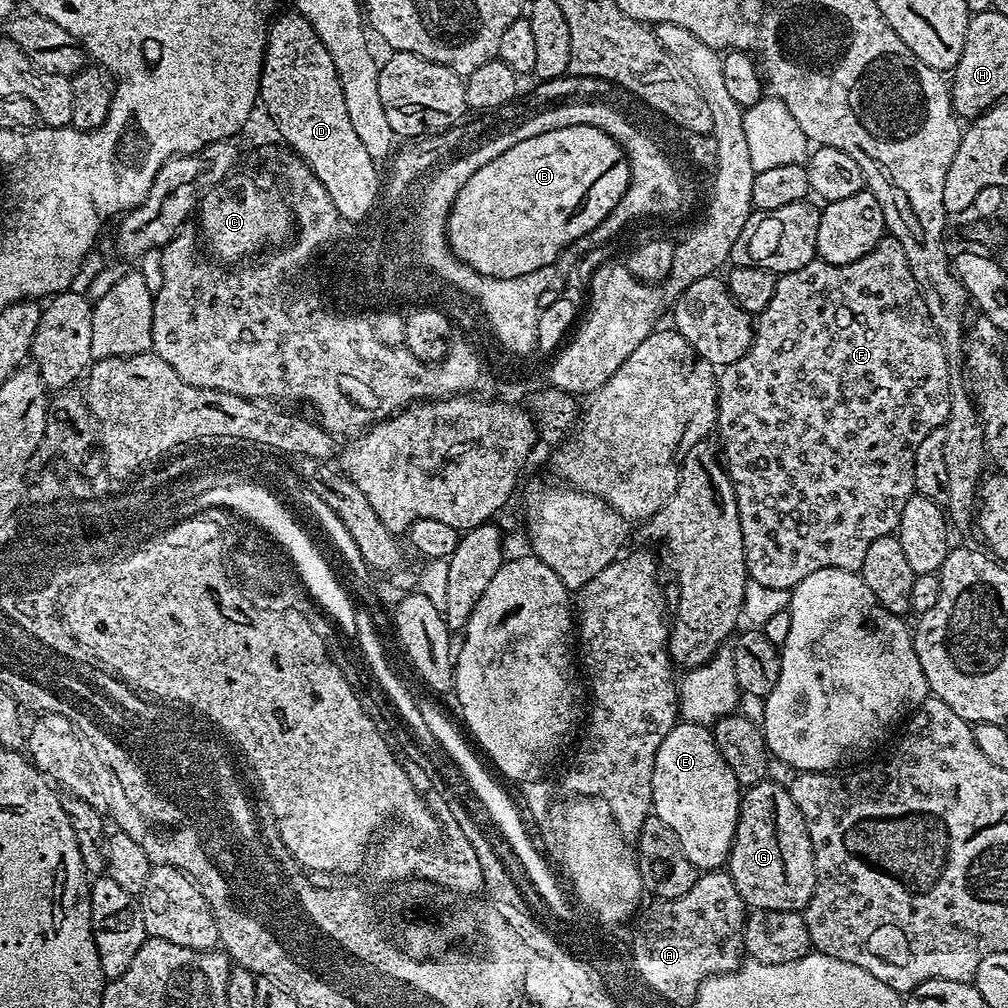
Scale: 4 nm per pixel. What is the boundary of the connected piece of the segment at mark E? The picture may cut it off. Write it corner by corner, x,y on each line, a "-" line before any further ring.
678,722
670,734
662,738
662,746
658,746
658,754
654,758
652,810
655,816
662,818
662,822
666,822
666,826
670,826
670,830
674,830
674,838
678,838
682,846
682,854
686,854
686,858
690,858
698,870
720,870
727,865
736,824
740,820
741,795
742,785
734,778
730,766
726,766
722,754
716,749
711,727

